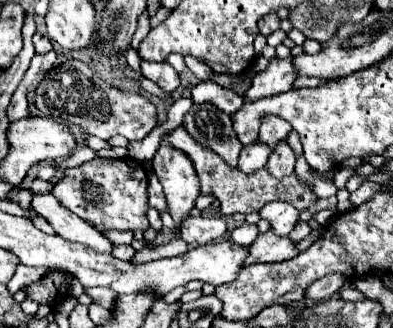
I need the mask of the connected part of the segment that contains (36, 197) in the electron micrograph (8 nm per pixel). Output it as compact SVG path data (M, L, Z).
M34 193L32 195L32 209L44 217L54 231L64 237L66 241L82 243L86 247L92 247L100 253L110 253L112 243L92 225L82 221L78 215L70 213L66 207L60 205L60 201L52 193Z

